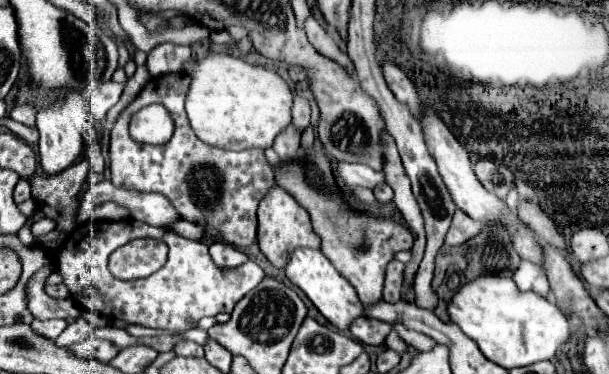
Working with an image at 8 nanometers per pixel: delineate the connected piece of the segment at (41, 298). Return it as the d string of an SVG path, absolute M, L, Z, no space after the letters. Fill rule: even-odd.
M42 269L34 283L28 289L28 309L38 319L76 319L80 317L80 307L72 299L52 299L44 291L44 279L50 275L50 269Z

